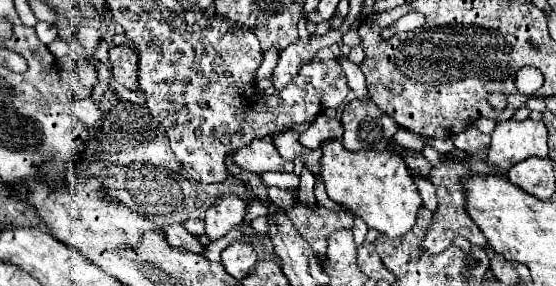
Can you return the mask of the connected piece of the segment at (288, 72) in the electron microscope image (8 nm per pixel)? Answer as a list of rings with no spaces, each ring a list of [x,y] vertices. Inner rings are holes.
[[[331,29],[331,31],[329,31],[327,35],[323,35],[323,37],[311,37],[309,43],[297,41],[295,45],[287,47],[287,49],[281,53],[279,63],[277,63],[275,71],[273,71],[273,87],[275,87],[277,91],[285,89],[287,83],[297,77],[301,65],[309,63],[321,47],[329,47],[329,45],[337,43],[339,39],[341,39],[341,33]]]

